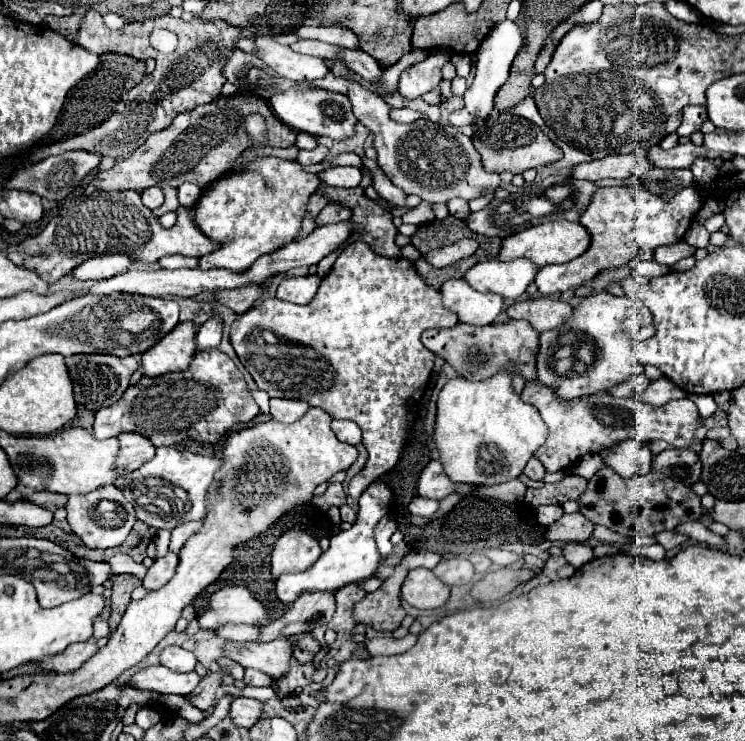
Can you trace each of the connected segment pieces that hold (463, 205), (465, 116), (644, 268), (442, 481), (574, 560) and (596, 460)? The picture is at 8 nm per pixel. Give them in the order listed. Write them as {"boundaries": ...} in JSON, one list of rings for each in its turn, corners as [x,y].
{"boundaries":[[[[451,198],[451,200],[447,202],[447,208],[449,208],[449,214],[451,214],[451,216],[457,216],[457,218],[461,218],[461,220],[467,220],[467,216],[469,216],[467,200]]],[[[457,110],[449,116],[449,122],[453,126],[465,126],[465,124],[475,124],[475,118],[467,110]]],[[[633,260],[629,264],[635,272],[639,274],[645,274],[647,278],[655,278],[655,276],[663,276],[663,274],[669,274],[673,268],[667,266],[667,264],[657,264],[657,262],[641,262],[641,260]]],[[[433,460],[425,466],[425,470],[421,472],[421,478],[419,478],[419,484],[417,484],[417,490],[419,490],[419,496],[425,496],[425,498],[445,498],[449,494],[453,494],[461,484],[459,482],[453,482],[445,470],[443,470],[443,464],[439,460]]],[[[561,544],[561,550],[563,550],[565,560],[575,568],[581,568],[593,558],[593,550],[585,544],[565,544],[565,546]]],[[[589,454],[589,456],[583,456],[575,466],[573,466],[573,472],[575,474],[581,474],[581,476],[585,476],[587,480],[589,478],[593,478],[593,474],[597,472],[597,470],[601,470],[605,464],[603,464],[603,458],[599,456],[599,454]]]]}

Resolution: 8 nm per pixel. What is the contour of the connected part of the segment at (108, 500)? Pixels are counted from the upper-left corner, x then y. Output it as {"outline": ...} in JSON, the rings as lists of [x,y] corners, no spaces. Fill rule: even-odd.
{"outline":[[[113,486],[99,488],[97,492],[85,496],[69,496],[67,500],[67,522],[71,530],[83,540],[89,548],[113,548],[119,546],[135,524],[135,508],[131,502],[125,500],[123,492]]]}

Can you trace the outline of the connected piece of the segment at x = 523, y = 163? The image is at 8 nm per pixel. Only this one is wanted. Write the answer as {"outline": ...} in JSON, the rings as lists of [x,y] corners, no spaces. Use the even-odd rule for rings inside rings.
{"outline":[[[493,112],[491,118],[475,126],[473,146],[479,152],[483,168],[487,172],[507,170],[511,174],[523,174],[529,168],[541,168],[545,164],[553,164],[563,156],[563,152],[535,124],[511,112]]]}

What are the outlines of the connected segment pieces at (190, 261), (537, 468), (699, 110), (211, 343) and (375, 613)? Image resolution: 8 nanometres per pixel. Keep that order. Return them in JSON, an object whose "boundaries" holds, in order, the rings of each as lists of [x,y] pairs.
{"boundaries":[[[[173,254],[173,256],[163,256],[159,258],[159,266],[161,268],[197,268],[199,266],[199,260],[197,258],[189,258],[189,256],[179,256],[179,254]]],[[[531,458],[531,460],[527,462],[523,474],[529,476],[531,480],[543,480],[543,476],[545,476],[545,468],[543,468],[543,464],[541,464],[537,458]]],[[[685,106],[683,108],[683,122],[677,128],[677,136],[689,136],[701,130],[701,124],[707,120],[705,106]]],[[[209,318],[205,324],[201,324],[195,338],[197,350],[217,348],[221,344],[221,328],[223,328],[221,318]]],[[[399,564],[395,574],[387,578],[381,588],[367,594],[353,606],[353,620],[355,624],[371,626],[379,632],[393,632],[401,626],[405,618],[405,610],[399,602],[399,588],[407,576],[407,570]]]]}

